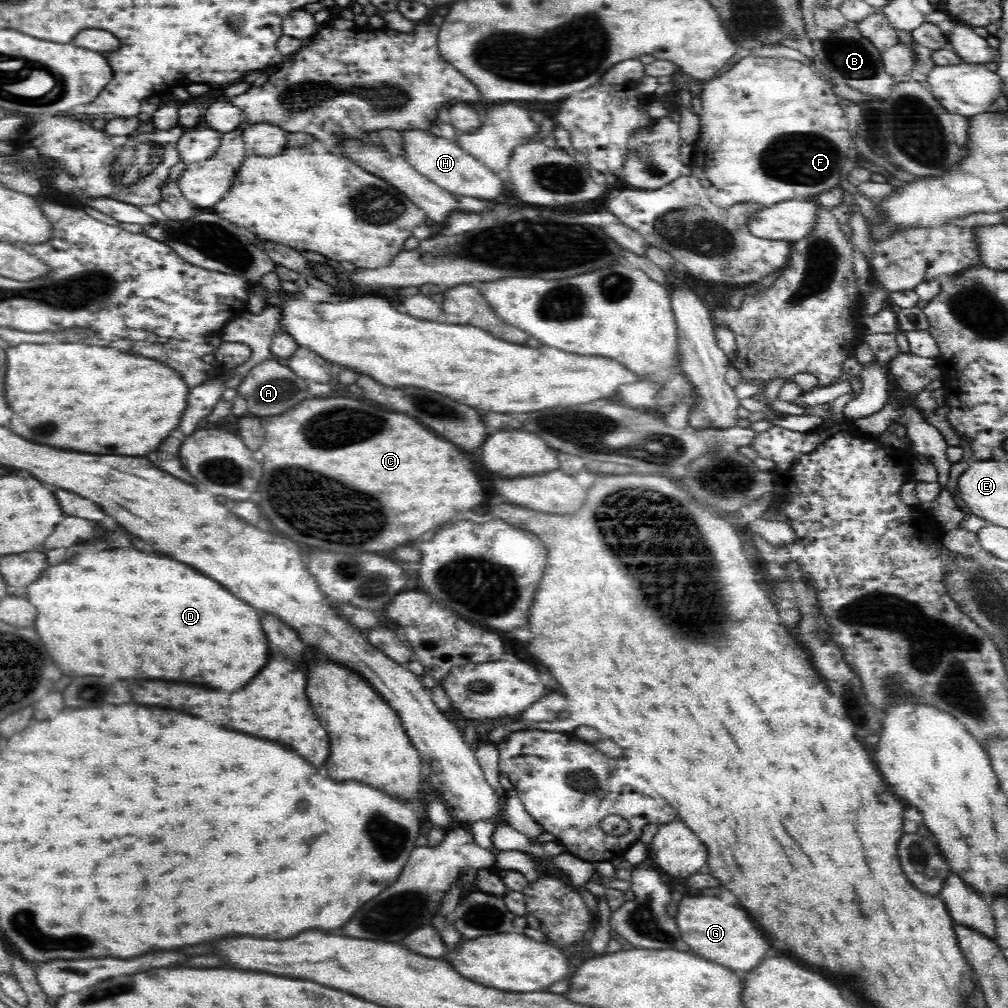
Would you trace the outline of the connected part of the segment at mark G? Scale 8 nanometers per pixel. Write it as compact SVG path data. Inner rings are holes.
M714 896L684 898L678 904L675 921L682 934L682 940L694 950L694 954L710 962L722 964L730 970L752 970L762 962L762 958L770 948L744 910L730 906L728 902Z

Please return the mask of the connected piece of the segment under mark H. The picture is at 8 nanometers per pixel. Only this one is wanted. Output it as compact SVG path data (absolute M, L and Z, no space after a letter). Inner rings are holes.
M402 130L404 154L402 156L420 173L434 184L448 190L453 195L492 200L502 196L504 181L482 161L468 154L456 142L433 136L428 130Z

